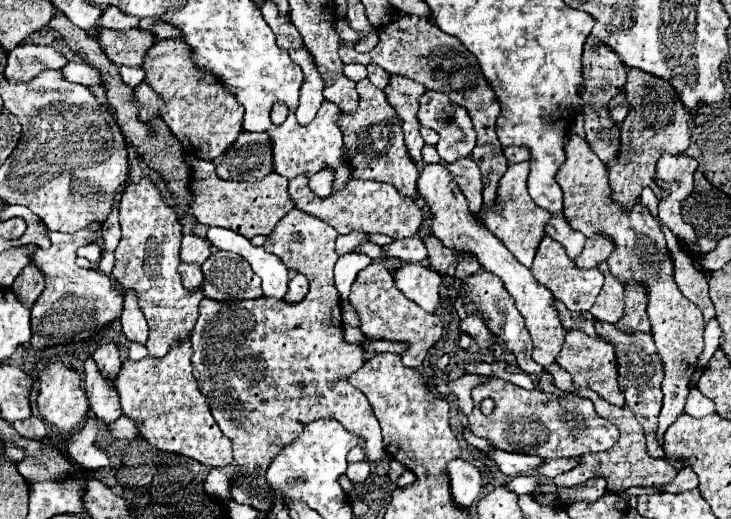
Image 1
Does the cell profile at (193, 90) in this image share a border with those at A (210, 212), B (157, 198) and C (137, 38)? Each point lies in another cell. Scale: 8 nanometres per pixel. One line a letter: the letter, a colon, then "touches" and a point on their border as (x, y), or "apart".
A: touches (201, 157)
B: apart
C: touches (148, 51)

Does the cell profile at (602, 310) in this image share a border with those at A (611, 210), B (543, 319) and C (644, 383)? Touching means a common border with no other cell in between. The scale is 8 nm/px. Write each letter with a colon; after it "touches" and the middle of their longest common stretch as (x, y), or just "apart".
A: touches (613, 275)
B: apart
C: touches (606, 321)

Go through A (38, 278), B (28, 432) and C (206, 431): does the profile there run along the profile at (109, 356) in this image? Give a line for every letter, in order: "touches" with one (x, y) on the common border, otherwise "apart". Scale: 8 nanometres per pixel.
A: apart
B: apart
C: touches (118, 371)

